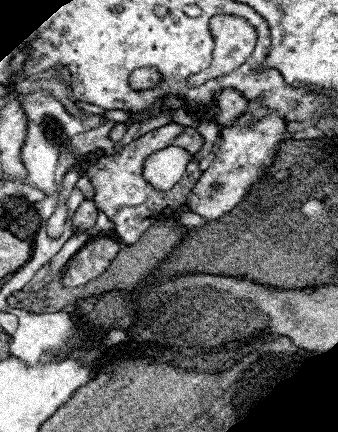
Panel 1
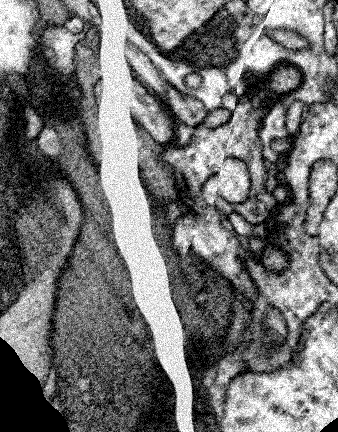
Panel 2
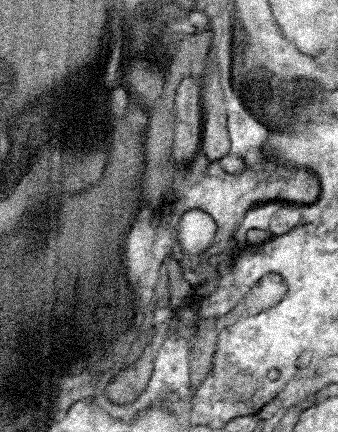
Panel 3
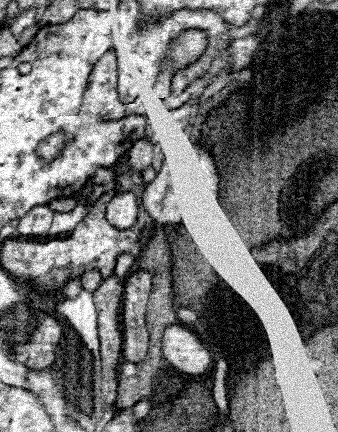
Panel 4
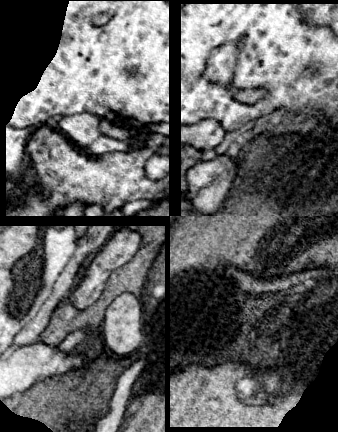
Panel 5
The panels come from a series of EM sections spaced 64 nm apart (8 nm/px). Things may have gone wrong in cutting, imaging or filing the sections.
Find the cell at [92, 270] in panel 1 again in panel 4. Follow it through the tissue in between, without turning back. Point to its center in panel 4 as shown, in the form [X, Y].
[137, 291]

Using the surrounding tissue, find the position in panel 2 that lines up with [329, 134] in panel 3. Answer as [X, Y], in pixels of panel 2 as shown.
[275, 18]

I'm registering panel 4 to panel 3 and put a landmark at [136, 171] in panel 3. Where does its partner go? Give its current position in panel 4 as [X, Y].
[181, 267]

